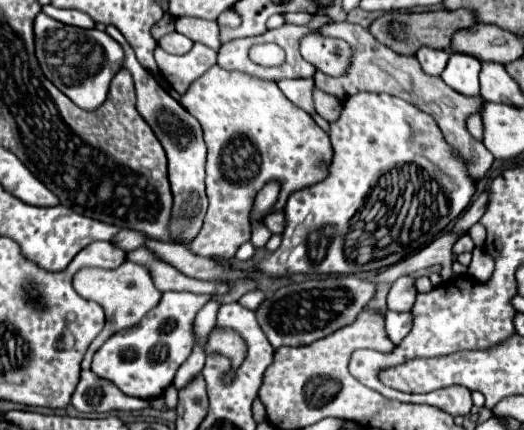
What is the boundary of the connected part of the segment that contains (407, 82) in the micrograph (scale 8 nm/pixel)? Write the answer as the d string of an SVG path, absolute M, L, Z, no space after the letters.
M331 21L331 23L325 23L323 27L319 27L317 33L327 35L327 37L341 37L351 47L351 57L349 57L349 65L347 65L345 73L339 77L331 77L331 75L323 75L321 71L317 71L313 77L317 89L321 89L327 95L335 95L337 99L343 99L343 101L359 91L393 93L395 97L401 97L407 103L413 103L421 111L429 113L441 125L441 131L443 131L447 143L453 147L453 151L457 155L461 155L461 161L467 165L467 171L473 177L473 181L479 181L487 173L487 169L493 163L493 155L485 149L485 145L481 141L475 141L469 135L469 131L465 129L467 115L481 111L483 99L463 97L457 91L453 91L451 87L447 87L441 81L441 77L425 75L415 57L403 57L403 55L393 53L389 47L375 41L373 35L367 29L363 29L361 25L355 25L349 21Z

